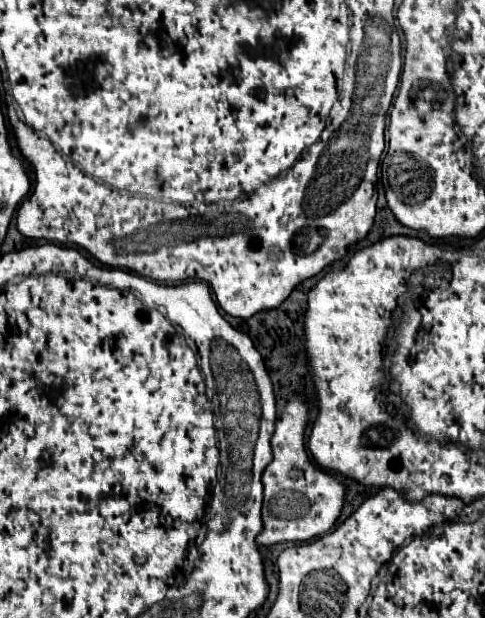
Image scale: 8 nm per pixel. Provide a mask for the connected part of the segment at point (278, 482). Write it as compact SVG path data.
M290 398L284 412L276 422L276 432L272 436L274 458L262 474L264 484L264 506L262 522L264 530L258 534L256 542L270 546L278 542L306 542L324 532L328 532L340 510L344 506L344 484L316 468L304 448L304 426L308 422L306 404L302 398Z

